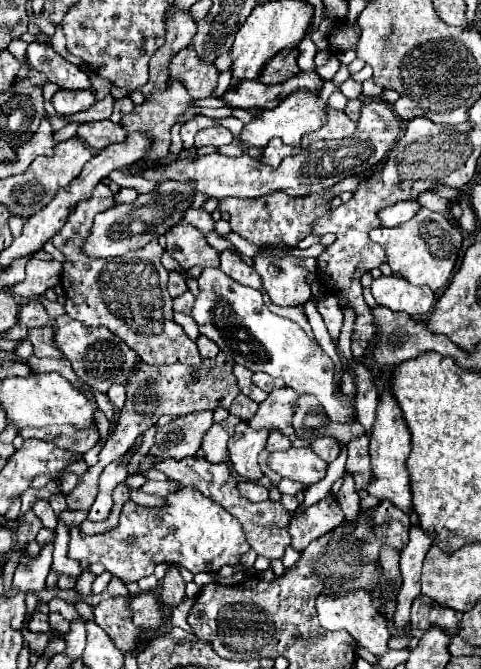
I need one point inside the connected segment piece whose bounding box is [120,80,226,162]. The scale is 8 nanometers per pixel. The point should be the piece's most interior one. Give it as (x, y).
(160, 111)

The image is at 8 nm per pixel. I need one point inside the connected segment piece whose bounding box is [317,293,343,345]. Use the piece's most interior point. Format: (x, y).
(329, 308)

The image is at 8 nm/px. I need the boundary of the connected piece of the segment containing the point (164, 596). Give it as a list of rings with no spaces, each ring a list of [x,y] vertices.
[[[166,564],[166,576],[162,580],[162,592],[160,592],[160,602],[162,606],[180,606],[180,602],[186,600],[186,584],[180,576],[180,570],[176,564]]]

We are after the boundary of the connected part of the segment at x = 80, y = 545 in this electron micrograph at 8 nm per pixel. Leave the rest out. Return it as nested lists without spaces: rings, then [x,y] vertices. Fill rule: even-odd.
[[[182,486],[170,492],[166,504],[160,508],[142,508],[138,504],[124,504],[120,522],[114,530],[82,538],[78,526],[70,528],[68,556],[86,564],[104,564],[108,572],[124,582],[138,582],[154,572],[156,564],[176,562],[192,574],[218,572],[222,566],[238,564],[240,556],[250,550],[242,526],[222,506],[202,496],[196,488]]]

